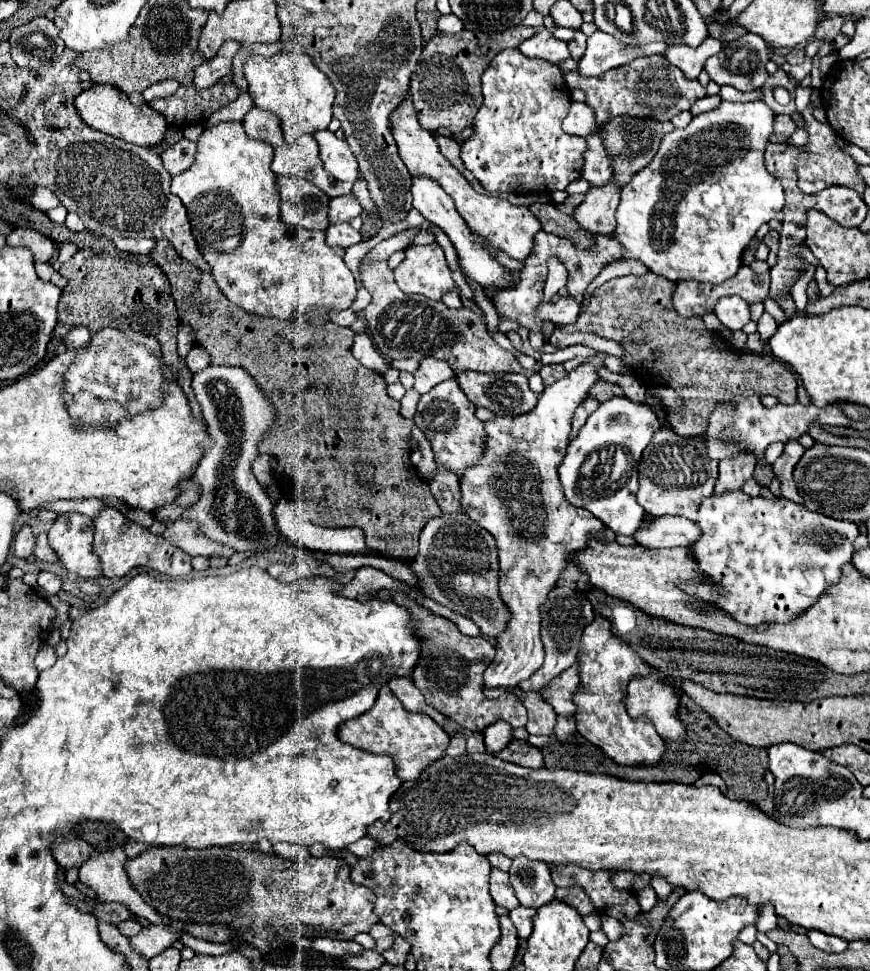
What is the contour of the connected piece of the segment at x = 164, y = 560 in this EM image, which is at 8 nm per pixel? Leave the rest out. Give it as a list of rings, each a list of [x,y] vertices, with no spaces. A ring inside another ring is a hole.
[[[104,507],[94,519],[94,543],[92,551],[100,559],[104,577],[124,577],[132,567],[150,567],[170,577],[186,577],[192,573],[190,555],[168,543],[164,537],[152,535],[148,529],[126,519],[116,507]]]

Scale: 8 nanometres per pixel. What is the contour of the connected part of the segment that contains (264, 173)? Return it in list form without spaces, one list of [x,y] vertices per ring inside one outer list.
[[[230,121],[230,123],[218,123],[214,127],[208,127],[204,129],[204,133],[198,137],[196,141],[198,149],[196,149],[196,159],[192,163],[192,167],[188,167],[188,171],[172,177],[172,193],[178,195],[188,211],[188,219],[190,219],[190,225],[192,225],[192,235],[196,237],[198,241],[198,247],[204,255],[204,259],[210,263],[212,267],[212,277],[216,279],[220,291],[238,307],[242,307],[244,311],[248,313],[254,313],[254,315],[266,315],[266,317],[278,317],[278,319],[292,319],[292,309],[296,309],[298,303],[308,303],[310,307],[316,307],[316,313],[310,315],[312,321],[316,323],[326,323],[328,321],[328,311],[342,311],[342,309],[348,309],[350,303],[354,301],[356,297],[356,285],[354,285],[354,277],[350,273],[350,269],[344,265],[342,257],[344,257],[344,249],[342,247],[330,247],[326,245],[326,239],[324,239],[324,231],[310,231],[310,229],[302,229],[302,227],[288,227],[286,223],[280,221],[280,203],[278,203],[278,191],[276,191],[276,175],[272,173],[270,169],[270,163],[272,163],[272,155],[274,155],[274,149],[268,145],[268,143],[262,143],[262,141],[256,141],[256,139],[250,139],[246,133],[244,133],[244,127],[240,121]]]

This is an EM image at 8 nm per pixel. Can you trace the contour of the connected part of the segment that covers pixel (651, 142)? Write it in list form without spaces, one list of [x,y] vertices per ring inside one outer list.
[[[628,115],[610,119],[608,123],[604,123],[604,127],[600,129],[600,137],[602,137],[602,143],[604,143],[606,151],[608,151],[616,185],[622,187],[624,183],[628,183],[628,179],[632,179],[634,173],[638,173],[642,167],[646,167],[646,165],[652,161],[652,157],[656,155],[662,137],[664,137],[666,133],[670,133],[672,129],[674,129],[672,121],[660,123],[660,121],[656,121],[656,119],[628,117]]]

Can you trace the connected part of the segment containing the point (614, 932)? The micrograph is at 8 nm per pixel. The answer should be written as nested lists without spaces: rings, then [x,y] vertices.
[[[600,915],[600,917],[602,917],[602,931],[608,935],[608,939],[612,939],[612,941],[618,939],[622,935],[622,925],[608,915]]]

